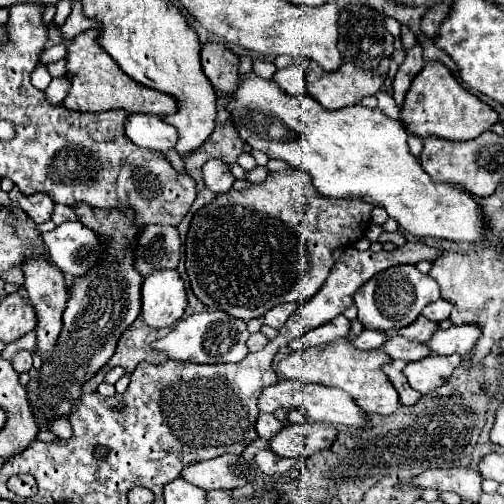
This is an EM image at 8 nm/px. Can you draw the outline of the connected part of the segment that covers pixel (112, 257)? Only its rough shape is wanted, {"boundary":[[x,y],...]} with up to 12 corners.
{"boundary":[[128,207],[72,211],[106,251],[70,285],[50,359],[26,385],[40,431],[140,317]]}

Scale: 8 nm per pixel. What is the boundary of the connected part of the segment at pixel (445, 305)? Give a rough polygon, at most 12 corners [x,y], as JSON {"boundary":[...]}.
{"boundary":[[446,299],[430,303],[422,315],[440,323],[450,317],[450,305]]}

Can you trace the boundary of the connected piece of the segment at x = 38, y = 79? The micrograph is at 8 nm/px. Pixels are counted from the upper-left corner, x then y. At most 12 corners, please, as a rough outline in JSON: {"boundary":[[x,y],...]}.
{"boundary":[[47,65],[32,71],[32,85],[40,91],[52,81]]}

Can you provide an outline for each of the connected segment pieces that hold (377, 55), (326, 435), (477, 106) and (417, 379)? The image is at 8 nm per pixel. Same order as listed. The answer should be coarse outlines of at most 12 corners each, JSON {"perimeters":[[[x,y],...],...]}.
{"perimeters":[[[368,5],[340,9],[334,73],[306,67],[326,109],[358,105],[386,81],[394,37]],[[326,423],[288,425],[270,439],[282,457],[310,457],[334,443]],[[442,63],[416,75],[400,109],[420,139],[470,141],[498,121]],[[460,355],[408,363],[404,375],[420,393],[444,385]]]}

